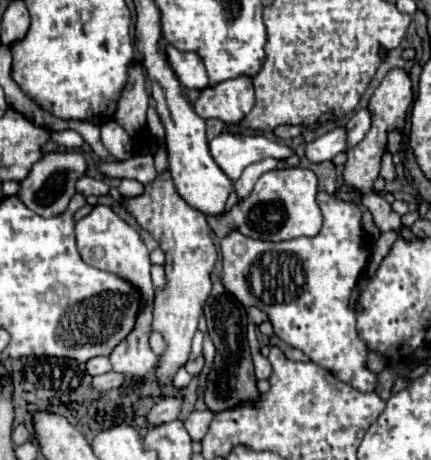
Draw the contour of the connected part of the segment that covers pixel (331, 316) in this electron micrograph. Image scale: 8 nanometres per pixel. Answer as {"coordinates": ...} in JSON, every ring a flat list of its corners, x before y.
{"coordinates":[[318,192,318,206,322,210,322,230,312,238,294,238,286,242,266,242,254,240,240,232,232,232,220,242,222,250,222,284,234,294,240,304,246,308,256,306,268,314,268,320,274,326,274,334,308,354,308,358,332,372,340,382,350,384,360,392,374,392,378,384,378,374,368,368,368,346,358,336,356,330,356,312,350,308,350,294,364,272,364,266,370,258,370,246,362,230,362,212,360,206,352,200,340,200,332,194]]}

